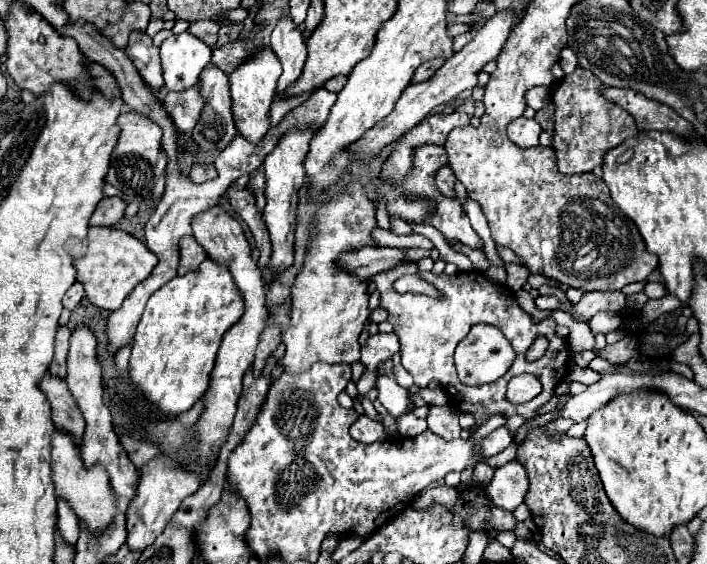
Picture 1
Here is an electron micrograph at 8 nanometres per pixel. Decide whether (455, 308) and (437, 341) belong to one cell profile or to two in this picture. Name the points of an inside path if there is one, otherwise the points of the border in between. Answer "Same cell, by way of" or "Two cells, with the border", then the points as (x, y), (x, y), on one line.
Same cell, by way of (439, 322)

